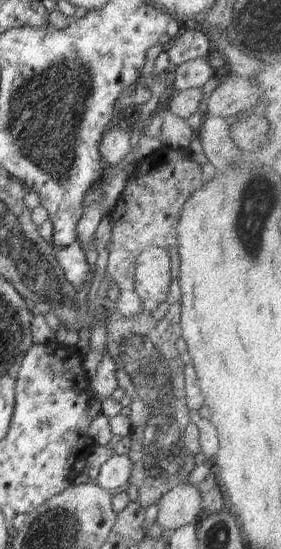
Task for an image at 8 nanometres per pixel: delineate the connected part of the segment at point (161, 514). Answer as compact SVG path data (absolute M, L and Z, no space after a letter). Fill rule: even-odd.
M181 483L158 500L156 522L164 531L193 525L203 514L202 498L197 487Z

